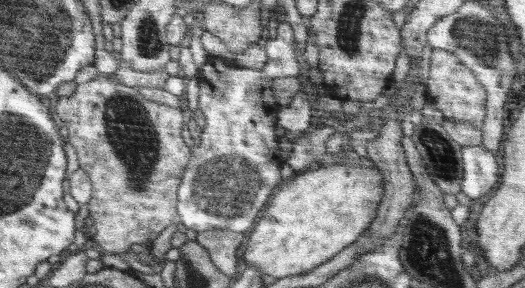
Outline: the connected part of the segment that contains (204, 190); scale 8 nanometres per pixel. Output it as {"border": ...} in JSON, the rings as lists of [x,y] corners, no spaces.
{"border":[[[280,22],[276,38],[267,41],[269,60],[261,70],[225,63],[222,58],[216,57],[210,57],[202,70],[197,70],[200,86],[198,106],[206,125],[202,128],[201,144],[193,148],[192,162],[185,168],[185,178],[182,179],[181,190],[178,191],[178,213],[186,228],[197,233],[222,229],[247,235],[257,226],[258,219],[266,212],[266,208],[270,207],[274,193],[287,183],[280,180],[280,169],[287,161],[288,140],[278,138],[278,112],[282,110],[282,106],[278,106],[274,100],[272,80],[300,74],[294,44],[290,25]]]}

